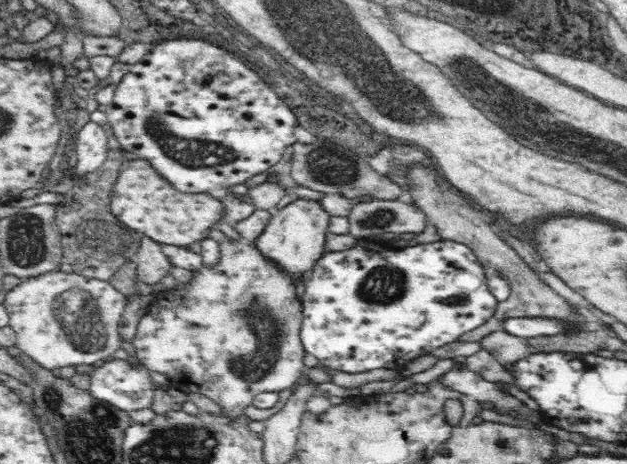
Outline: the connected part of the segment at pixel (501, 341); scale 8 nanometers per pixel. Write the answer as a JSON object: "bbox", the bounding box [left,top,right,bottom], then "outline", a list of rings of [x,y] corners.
{"bbox":[479,329,535,371],"outline":[[[502,329],[479,341],[483,348],[495,356],[507,371],[512,370],[512,365],[521,358],[535,352],[526,338],[510,335]]]}

